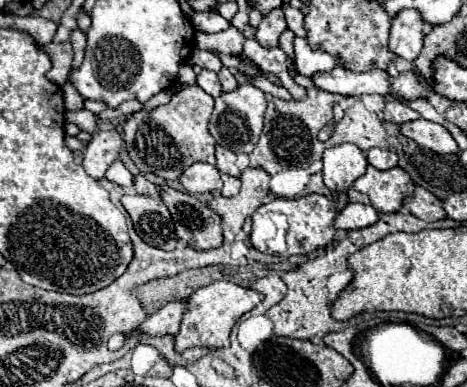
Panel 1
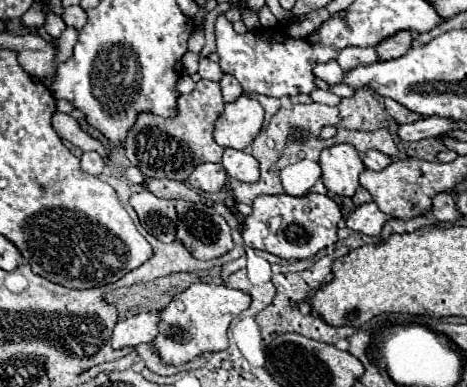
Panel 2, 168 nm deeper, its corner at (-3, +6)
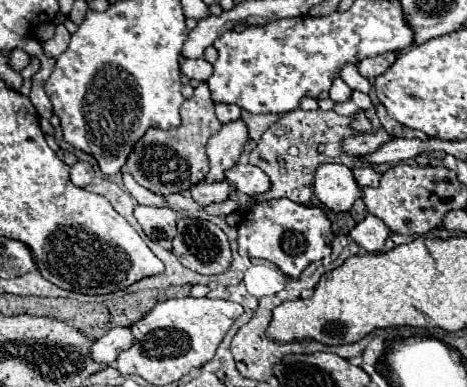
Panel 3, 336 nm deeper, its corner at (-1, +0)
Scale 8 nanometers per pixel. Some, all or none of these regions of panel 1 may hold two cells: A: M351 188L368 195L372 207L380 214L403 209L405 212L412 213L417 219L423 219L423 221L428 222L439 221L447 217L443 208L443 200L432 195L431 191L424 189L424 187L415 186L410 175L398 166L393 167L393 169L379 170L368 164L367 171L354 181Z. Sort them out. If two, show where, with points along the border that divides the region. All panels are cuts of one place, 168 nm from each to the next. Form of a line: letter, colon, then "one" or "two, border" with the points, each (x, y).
A: two, border (415, 186), (410, 194), (406, 194), (401, 199), (402, 208)

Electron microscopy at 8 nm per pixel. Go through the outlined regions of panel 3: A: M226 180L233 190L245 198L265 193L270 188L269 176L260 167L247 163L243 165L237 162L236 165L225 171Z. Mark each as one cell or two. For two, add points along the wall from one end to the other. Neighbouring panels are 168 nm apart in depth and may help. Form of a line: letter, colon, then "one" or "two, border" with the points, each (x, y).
A: one

